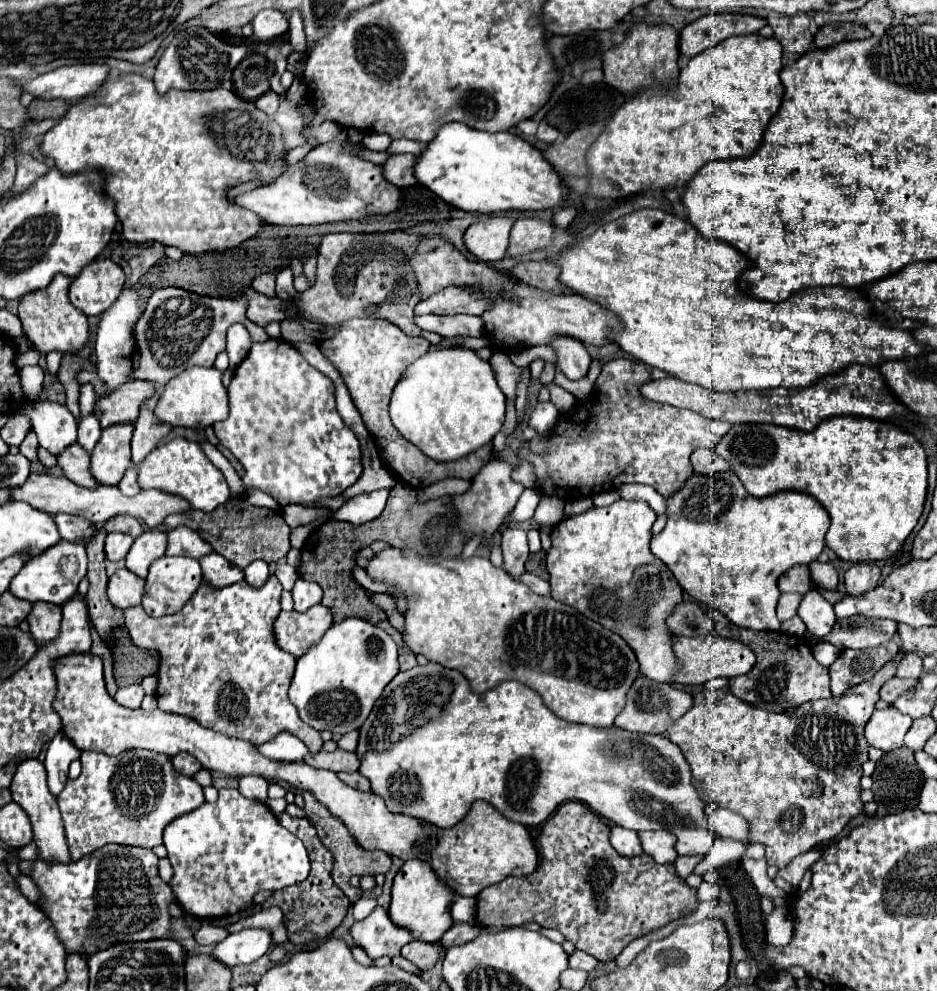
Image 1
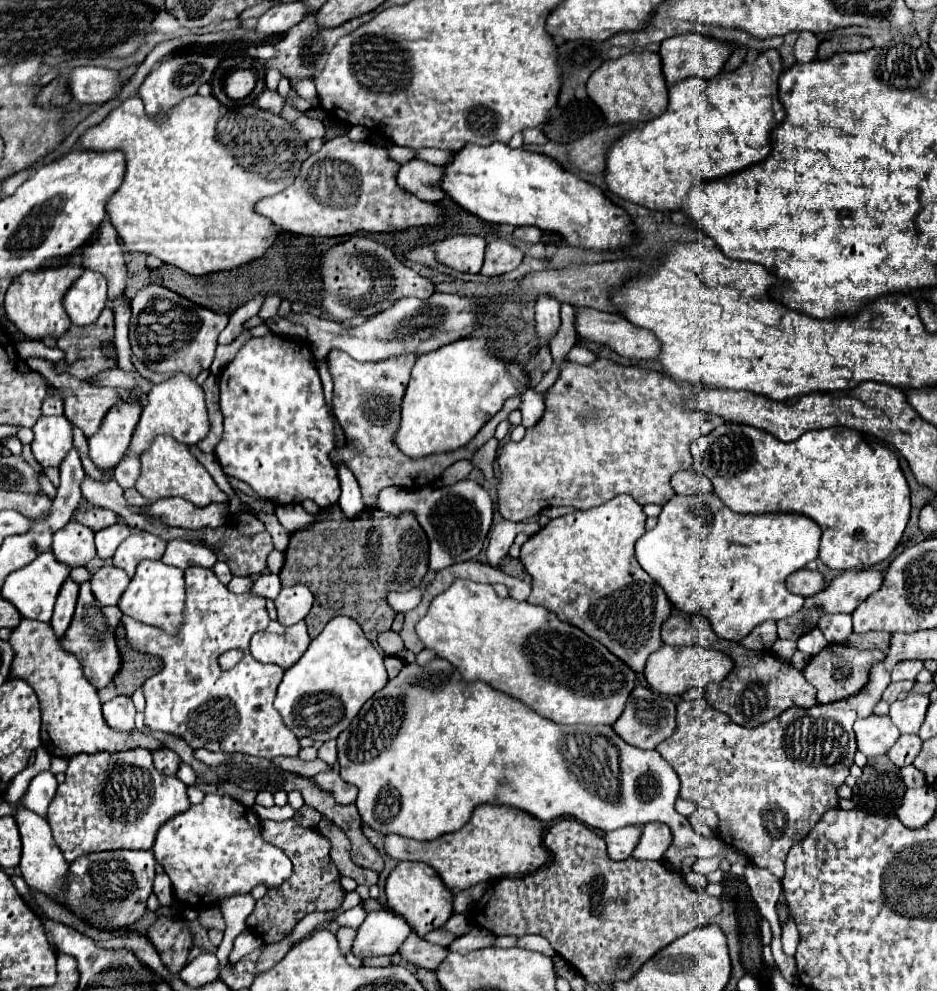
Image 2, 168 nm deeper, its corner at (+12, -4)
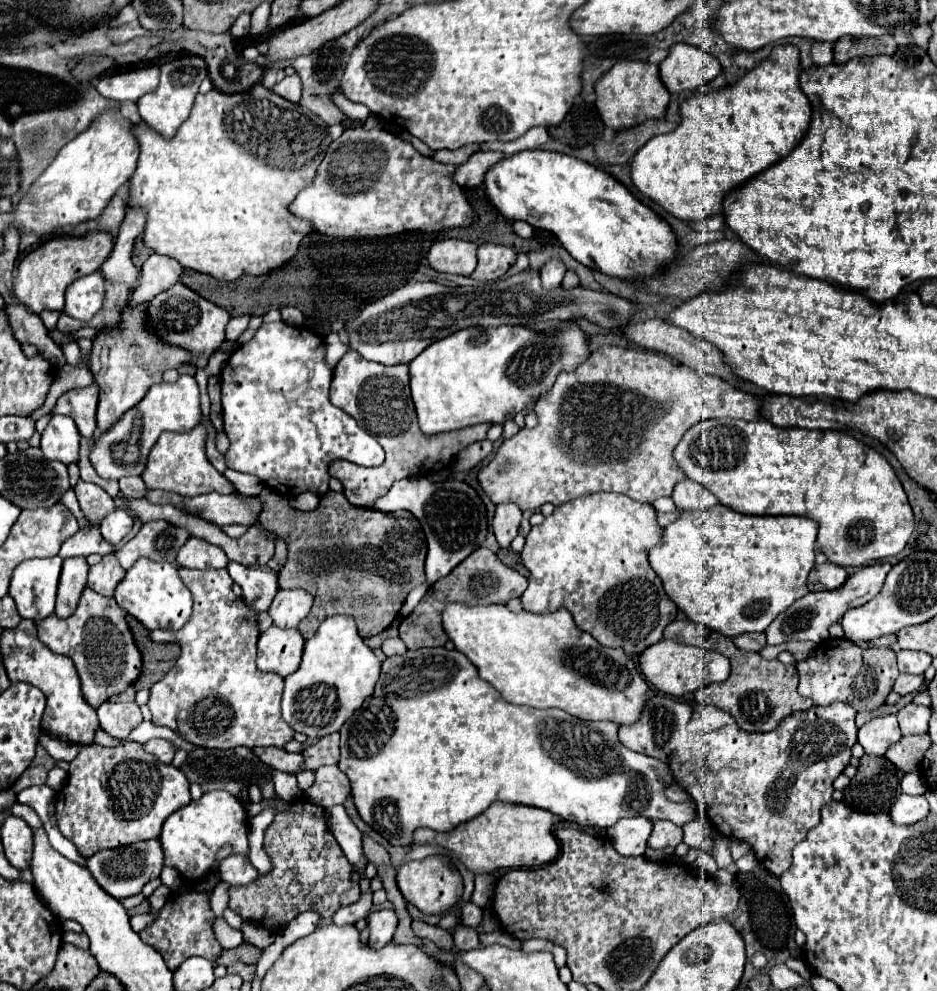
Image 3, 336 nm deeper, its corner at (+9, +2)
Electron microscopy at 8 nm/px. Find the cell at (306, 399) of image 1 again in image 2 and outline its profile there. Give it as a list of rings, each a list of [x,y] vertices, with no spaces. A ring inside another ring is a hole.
[[[268,333],[266,337],[254,337],[250,339],[246,345],[240,347],[238,355],[224,367],[224,371],[220,373],[220,411],[224,415],[224,435],[220,439],[220,443],[214,449],[216,459],[222,465],[222,471],[248,483],[258,497],[268,499],[276,505],[286,505],[286,503],[302,503],[304,499],[312,499],[314,503],[318,503],[320,507],[330,507],[338,501],[340,497],[340,481],[338,481],[338,471],[334,467],[334,463],[330,461],[330,451],[334,449],[334,421],[330,417],[328,405],[322,397],[314,397],[314,391],[322,391],[322,383],[314,365],[314,357],[310,353],[310,347],[306,341],[300,339],[288,339],[288,337],[280,337],[274,333]]]

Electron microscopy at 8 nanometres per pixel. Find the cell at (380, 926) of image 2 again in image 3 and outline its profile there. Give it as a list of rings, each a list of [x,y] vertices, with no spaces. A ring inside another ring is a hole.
[[[383,909],[373,913],[369,919],[369,945],[373,949],[381,949],[393,939],[393,933],[397,929],[397,915],[393,909]]]

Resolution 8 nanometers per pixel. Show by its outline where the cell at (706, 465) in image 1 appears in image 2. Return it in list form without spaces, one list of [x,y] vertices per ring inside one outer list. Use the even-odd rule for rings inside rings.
[[[684,469],[672,475],[672,487],[678,495],[700,495],[712,491],[712,481],[704,475],[696,475],[692,469]]]

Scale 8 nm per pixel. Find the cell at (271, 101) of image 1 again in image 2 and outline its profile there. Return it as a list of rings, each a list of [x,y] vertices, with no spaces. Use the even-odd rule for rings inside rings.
[[[268,89],[260,93],[256,103],[262,111],[268,111],[268,113],[278,113],[284,107],[284,99],[276,91],[268,91]]]

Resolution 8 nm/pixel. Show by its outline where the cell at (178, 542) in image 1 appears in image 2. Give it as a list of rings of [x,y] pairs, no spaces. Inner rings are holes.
[[[172,539],[166,545],[166,553],[162,555],[162,561],[178,569],[188,569],[192,565],[212,567],[216,563],[216,555],[206,545],[190,543],[184,539]]]

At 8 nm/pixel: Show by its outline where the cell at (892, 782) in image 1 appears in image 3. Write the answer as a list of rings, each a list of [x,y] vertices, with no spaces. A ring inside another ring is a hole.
[[[863,755],[857,775],[843,791],[843,801],[861,813],[889,813],[901,795],[901,775],[903,771],[885,757]]]

